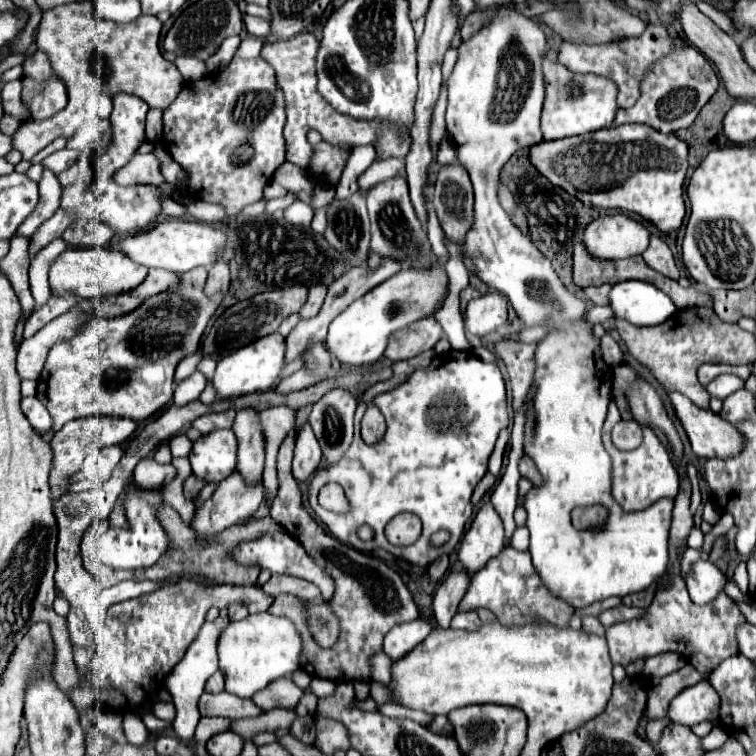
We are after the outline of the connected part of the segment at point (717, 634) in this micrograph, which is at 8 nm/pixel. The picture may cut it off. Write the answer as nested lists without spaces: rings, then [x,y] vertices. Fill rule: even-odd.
[[[677,560],[677,564],[673,566],[673,584],[667,590],[657,590],[653,604],[647,608],[647,616],[611,624],[605,628],[605,636],[613,664],[627,666],[639,658],[649,658],[661,652],[679,652],[681,656],[687,654],[687,662],[707,680],[707,676],[711,674],[713,668],[717,668],[719,662],[739,652],[737,628],[745,622],[747,620],[741,614],[739,606],[727,594],[719,596],[715,604],[707,606],[691,604]]]

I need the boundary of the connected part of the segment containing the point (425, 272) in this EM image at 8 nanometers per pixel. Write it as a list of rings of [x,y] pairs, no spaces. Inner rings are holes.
[[[435,260],[427,268],[401,270],[389,280],[375,286],[371,292],[355,300],[329,326],[327,346],[345,366],[367,366],[379,360],[387,348],[387,340],[395,330],[407,328],[411,322],[433,316],[449,292],[449,276],[445,262]]]

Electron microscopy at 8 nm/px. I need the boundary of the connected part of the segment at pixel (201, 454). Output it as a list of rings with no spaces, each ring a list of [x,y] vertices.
[[[231,430],[201,436],[189,454],[193,474],[207,482],[221,482],[237,464],[237,438]]]

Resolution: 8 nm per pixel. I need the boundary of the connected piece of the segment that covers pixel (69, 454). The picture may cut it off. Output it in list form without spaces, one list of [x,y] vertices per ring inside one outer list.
[[[89,416],[89,418],[71,420],[59,432],[55,432],[53,440],[51,440],[51,446],[53,446],[53,468],[51,468],[51,476],[49,476],[53,498],[59,498],[61,494],[65,494],[65,490],[69,486],[67,478],[81,468],[85,456],[91,450],[103,448],[103,446],[123,444],[135,432],[135,428],[137,428],[135,420],[123,420],[123,418],[113,418],[113,416],[95,416],[95,418]]]

